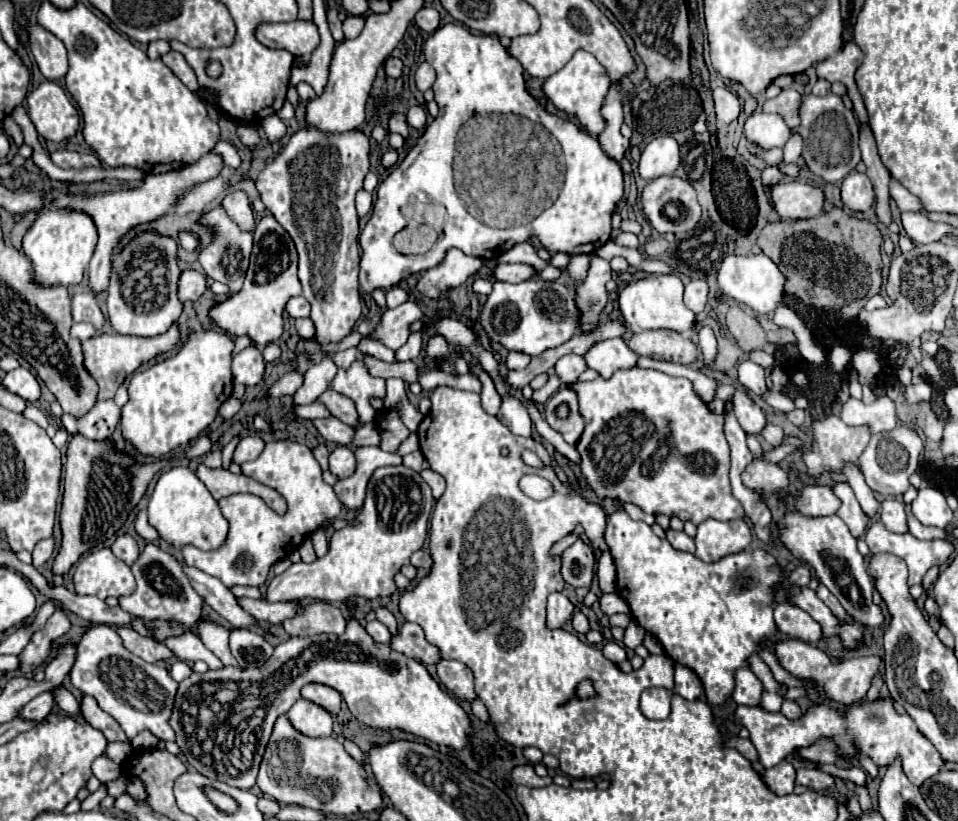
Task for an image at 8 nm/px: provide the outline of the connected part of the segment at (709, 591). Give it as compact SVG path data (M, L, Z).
M624 508L610 516L605 539L616 564L618 596L628 602L638 626L654 636L676 664L700 676L710 704L726 706L736 684L736 670L750 668L748 660L760 650L772 650L778 634L772 614L778 602L788 600L806 610L822 624L826 638L846 634L828 606L808 586L798 592L776 592L782 572L774 556L762 548L748 548L706 564L690 552L672 548L648 524L632 520Z

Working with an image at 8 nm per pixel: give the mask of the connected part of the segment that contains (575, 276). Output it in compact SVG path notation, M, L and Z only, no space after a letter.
M578 254L578 256L572 256L568 268L566 268L572 276L572 280L584 280L586 278L586 272L588 272L588 256L586 254Z

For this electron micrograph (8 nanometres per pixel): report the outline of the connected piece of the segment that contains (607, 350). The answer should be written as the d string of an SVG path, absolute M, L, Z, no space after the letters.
M610 338L592 346L584 354L584 360L588 368L596 370L604 380L608 380L616 370L636 366L638 356L628 348L622 338Z

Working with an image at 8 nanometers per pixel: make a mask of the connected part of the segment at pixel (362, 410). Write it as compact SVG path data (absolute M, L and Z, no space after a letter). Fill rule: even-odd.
M356 360L348 370L340 368L328 388L354 400L362 424L374 421L375 409L369 408L370 397L380 400L386 398L386 380L368 374L368 368L362 360Z

